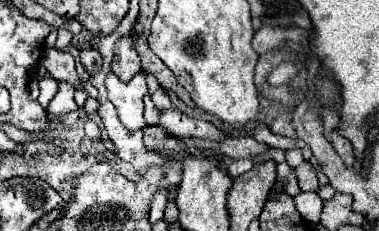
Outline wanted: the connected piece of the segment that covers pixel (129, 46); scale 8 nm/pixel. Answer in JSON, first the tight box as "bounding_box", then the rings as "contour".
{"bounding_box":[111,25,141,81],"contour":[[[133,25],[131,31],[127,35],[123,35],[123,39],[119,39],[119,43],[115,43],[115,57],[111,63],[111,71],[121,81],[131,81],[133,75],[137,75],[141,71],[141,59],[139,59],[139,53],[135,49],[137,37],[139,37],[139,33]]]}

